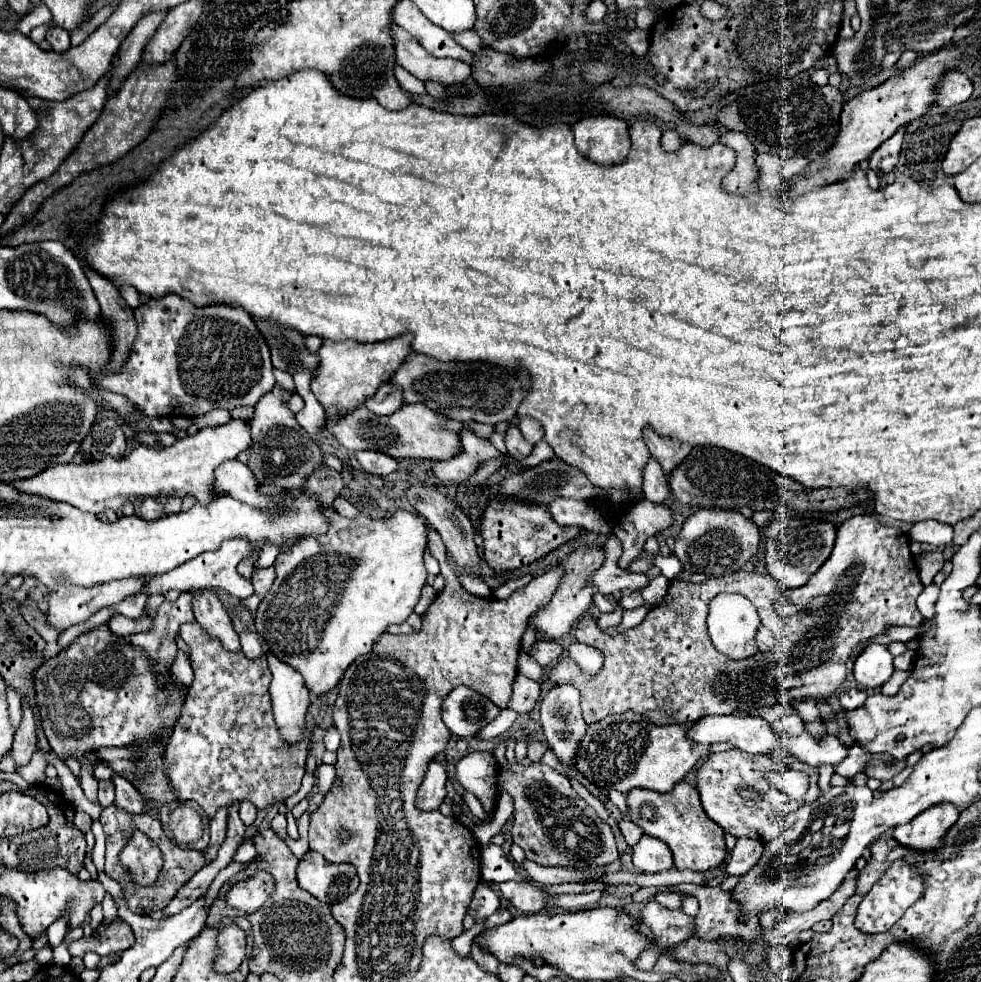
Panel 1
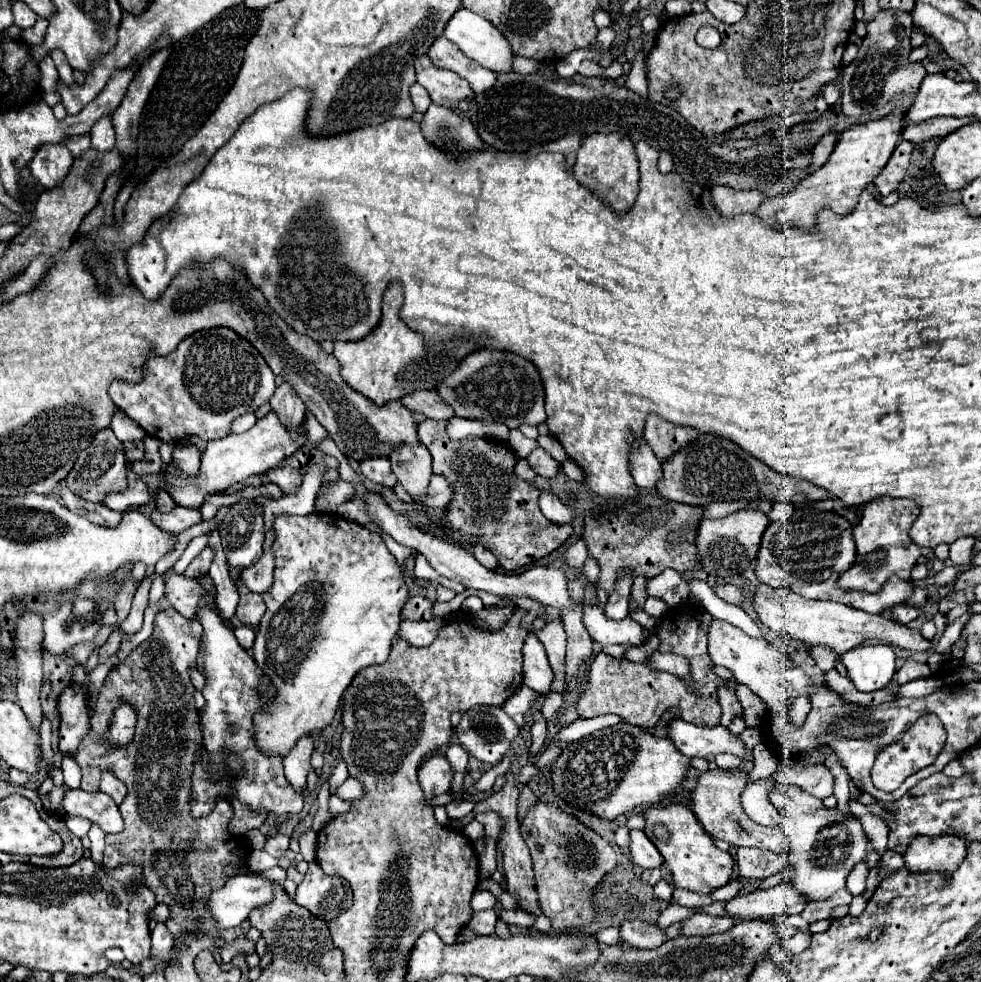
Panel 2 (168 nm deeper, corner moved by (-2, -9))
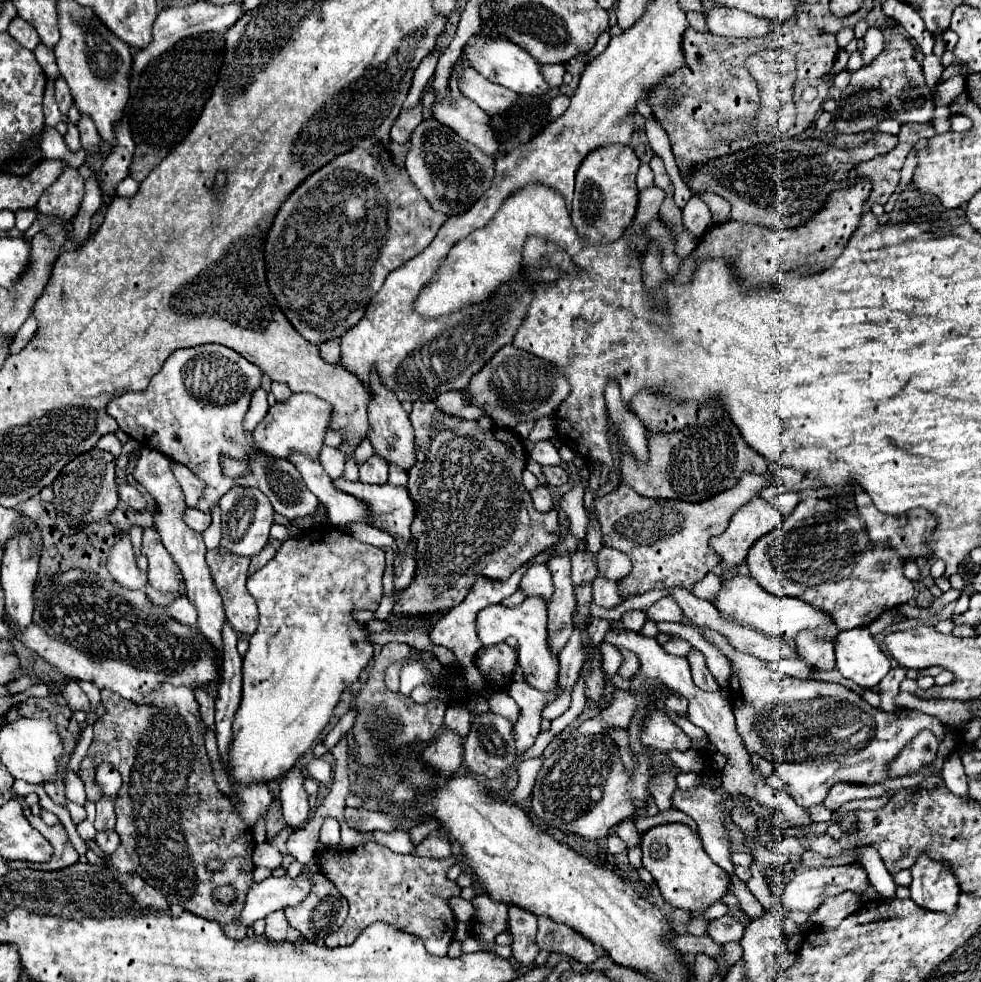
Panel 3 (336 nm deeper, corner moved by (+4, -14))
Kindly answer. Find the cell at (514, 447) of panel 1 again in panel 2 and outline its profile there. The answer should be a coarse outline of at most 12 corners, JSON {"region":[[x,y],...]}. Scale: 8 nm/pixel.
{"region":[[540,447],[528,457],[528,465],[542,477],[554,477],[558,463]]}

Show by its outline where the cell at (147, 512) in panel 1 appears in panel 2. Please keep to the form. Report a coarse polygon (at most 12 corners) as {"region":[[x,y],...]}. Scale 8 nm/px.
{"region":[[152,509],[150,519],[174,533],[202,521],[200,511]]}

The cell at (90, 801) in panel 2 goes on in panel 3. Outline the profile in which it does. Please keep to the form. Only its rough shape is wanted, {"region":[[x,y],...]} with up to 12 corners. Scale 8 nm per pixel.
{"region":[[98,832],[96,844],[104,854],[114,854],[120,838],[116,832]]}

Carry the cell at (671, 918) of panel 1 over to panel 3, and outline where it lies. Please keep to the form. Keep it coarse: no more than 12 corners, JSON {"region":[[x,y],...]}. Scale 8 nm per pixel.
{"region":[[726,914],[708,924],[718,944],[740,942],[744,924]]}

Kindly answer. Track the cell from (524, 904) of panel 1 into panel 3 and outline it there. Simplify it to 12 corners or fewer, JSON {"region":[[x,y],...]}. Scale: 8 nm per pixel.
{"region":[[460,896],[450,906],[458,922],[474,918],[474,906]]}

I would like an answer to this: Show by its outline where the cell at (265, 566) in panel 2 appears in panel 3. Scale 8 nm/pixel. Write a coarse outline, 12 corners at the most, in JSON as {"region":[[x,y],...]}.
{"region":[[272,546],[264,548],[252,558],[250,570],[254,572],[266,566],[276,550]]}

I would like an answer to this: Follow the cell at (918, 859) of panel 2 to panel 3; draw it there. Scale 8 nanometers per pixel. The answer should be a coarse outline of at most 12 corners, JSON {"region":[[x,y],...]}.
{"region":[[926,854],[910,868],[910,898],[924,910],[954,914],[960,886]]}

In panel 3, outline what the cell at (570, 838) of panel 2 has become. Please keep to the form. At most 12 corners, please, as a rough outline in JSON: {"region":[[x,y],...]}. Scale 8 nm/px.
{"region":[[538,918],[540,950],[596,960],[594,944],[568,926]]}

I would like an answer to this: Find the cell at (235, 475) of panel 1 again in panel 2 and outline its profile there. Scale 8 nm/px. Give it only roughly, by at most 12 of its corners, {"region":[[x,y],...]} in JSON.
{"region":[[276,515],[254,659],[284,755],[380,665],[410,597],[380,535]]}

